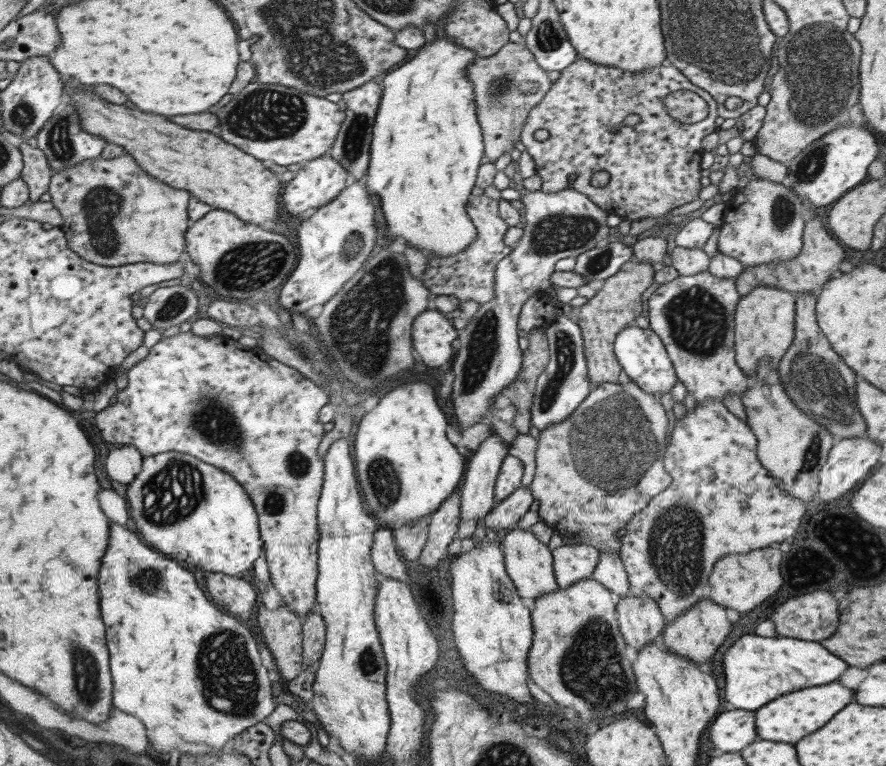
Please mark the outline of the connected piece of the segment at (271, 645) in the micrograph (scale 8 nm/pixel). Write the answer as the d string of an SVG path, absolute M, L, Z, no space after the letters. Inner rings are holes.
M281 602L281 605L272 610L259 604L255 620L257 620L257 626L261 628L266 648L269 650L271 659L274 662L273 671L276 671L274 676L281 676L286 682L289 682L302 671L301 618L297 617L297 614Z

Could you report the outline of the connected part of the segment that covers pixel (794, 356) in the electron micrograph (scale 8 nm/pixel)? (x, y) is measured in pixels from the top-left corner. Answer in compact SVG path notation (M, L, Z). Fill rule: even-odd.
M811 291L794 297L794 337L777 367L785 395L809 418L816 420L832 435L834 441L861 438L866 426L856 404L856 376L849 365L833 351L829 341L817 326L814 306L817 294Z

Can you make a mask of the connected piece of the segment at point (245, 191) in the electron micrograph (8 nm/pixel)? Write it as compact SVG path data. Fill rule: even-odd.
M75 87L72 89L75 94L70 101L75 105L75 111L79 115L81 129L103 137L106 143L119 145L123 152L129 153L135 163L151 177L159 178L161 182L165 182L173 188L187 190L193 194L193 197L213 209L226 210L246 224L261 227L263 222L275 222L277 212L281 216L281 208L277 203L279 202L279 190L281 190L280 179L277 174L267 169L266 163L262 160L253 158L249 153L243 152L240 148L225 142L211 132L189 130L179 124L169 122L165 116L143 114L139 110L129 110L125 106L113 106L106 100L93 96L90 92L74 91L74 89Z

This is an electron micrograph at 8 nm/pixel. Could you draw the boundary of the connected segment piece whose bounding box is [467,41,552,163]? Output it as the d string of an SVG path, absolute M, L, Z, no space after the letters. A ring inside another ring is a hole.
M507 41L493 56L475 58L475 62L467 66L467 79L473 84L475 115L481 127L482 162L493 163L501 154L510 154L515 148L514 143L519 140L519 130L523 127L529 109L540 102L552 83L523 41Z

